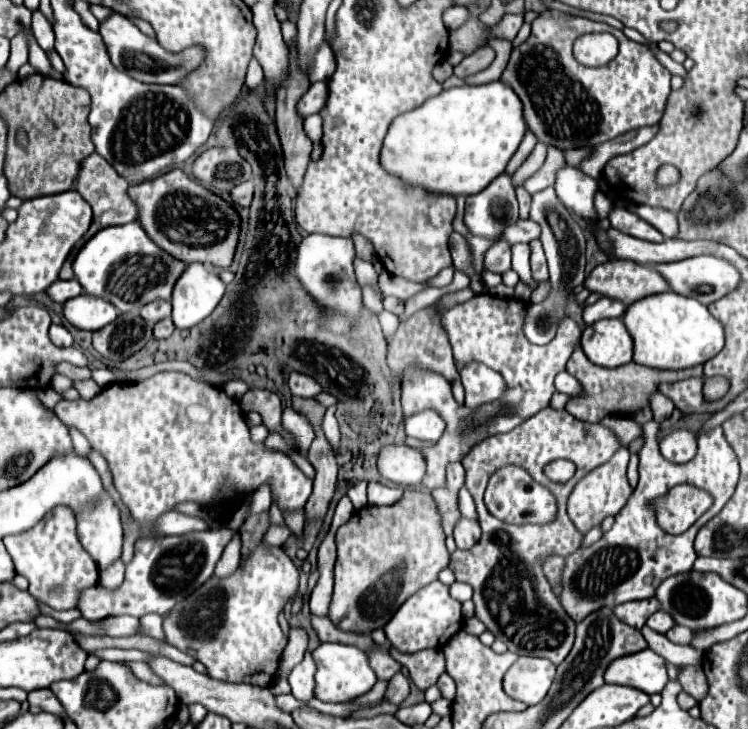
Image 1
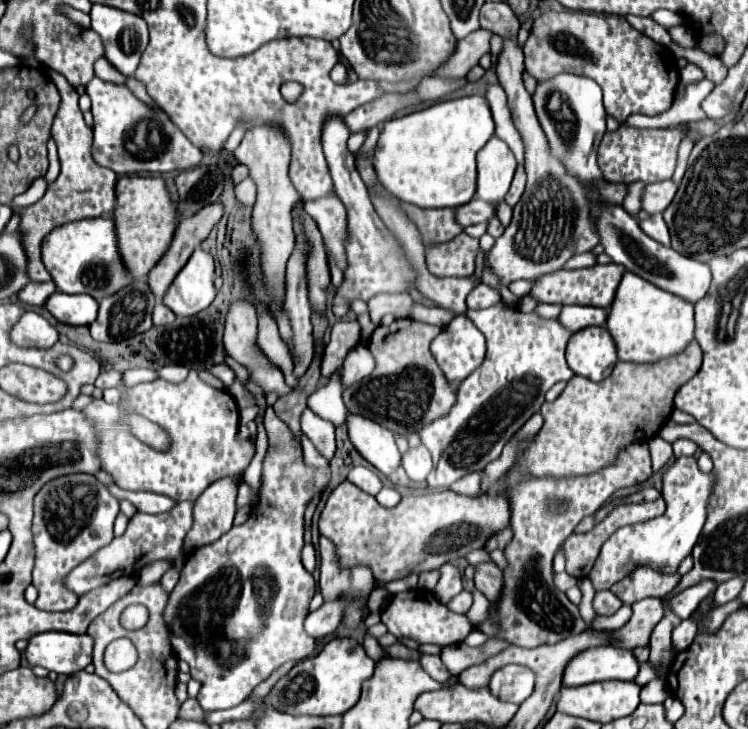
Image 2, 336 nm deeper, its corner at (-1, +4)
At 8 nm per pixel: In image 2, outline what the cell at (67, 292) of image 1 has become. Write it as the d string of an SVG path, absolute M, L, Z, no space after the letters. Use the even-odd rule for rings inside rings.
M31 281L21 293L19 293L19 299L27 305L43 305L53 293L55 293L55 283L49 281L49 283L35 283Z

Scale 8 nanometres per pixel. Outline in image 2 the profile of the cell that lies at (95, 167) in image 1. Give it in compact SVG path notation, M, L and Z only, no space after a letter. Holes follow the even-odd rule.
M49 69L51 81L57 85L61 95L61 107L53 121L53 139L59 149L59 161L61 161L61 173L59 177L47 187L47 193L43 199L39 199L35 205L29 205L25 209L15 209L15 213L21 215L19 229L25 235L25 251L31 259L31 281L51 281L51 275L45 271L45 265L41 261L41 243L45 235L49 235L55 227L61 227L71 221L87 219L87 217L101 217L107 213L113 213L115 209L115 183L117 175L109 171L107 167L101 167L95 163L91 155L91 143L93 143L93 131L85 125L83 113L79 109L79 95L75 87L69 85L69 81ZM57 125L57 127L55 127Z

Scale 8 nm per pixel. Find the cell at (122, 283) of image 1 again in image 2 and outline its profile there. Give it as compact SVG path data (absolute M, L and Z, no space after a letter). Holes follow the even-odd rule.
M105 217L81 219L79 223L57 227L43 241L41 253L43 253L43 263L57 285L57 291L63 293L71 293L71 295L87 293L101 303L105 297L115 295L117 291L133 283L129 269L125 267L125 261L119 253L113 219L105 219Z

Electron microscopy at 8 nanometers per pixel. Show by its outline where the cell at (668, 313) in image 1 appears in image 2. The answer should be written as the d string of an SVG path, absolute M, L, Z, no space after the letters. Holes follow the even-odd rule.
M627 271L611 303L607 329L615 339L619 361L657 363L661 359L669 359L683 353L685 347L695 339L693 303L673 293L667 293L653 283L637 277L635 273Z

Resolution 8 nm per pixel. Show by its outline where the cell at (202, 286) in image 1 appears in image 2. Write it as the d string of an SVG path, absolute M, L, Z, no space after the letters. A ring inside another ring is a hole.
M195 249L187 265L179 271L175 281L167 289L163 303L177 317L197 315L199 311L207 309L207 305L213 303L217 295L213 281L215 281L213 257L203 249Z

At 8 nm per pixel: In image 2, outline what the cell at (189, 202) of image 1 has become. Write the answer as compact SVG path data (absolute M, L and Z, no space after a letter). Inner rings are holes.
M121 177L117 181L115 195L115 227L119 227L123 259L127 267L131 267L131 275L135 275L135 279L145 279L173 241L177 229L177 207L161 177Z

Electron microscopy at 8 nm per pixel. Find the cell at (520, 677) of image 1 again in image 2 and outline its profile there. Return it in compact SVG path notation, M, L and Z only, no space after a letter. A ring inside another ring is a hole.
M505 665L493 673L489 687L497 699L521 705L535 689L535 673L525 665Z

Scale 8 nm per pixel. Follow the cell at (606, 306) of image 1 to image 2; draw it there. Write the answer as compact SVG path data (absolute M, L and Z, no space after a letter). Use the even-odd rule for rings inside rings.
M565 305L559 321L565 327L571 327L571 331L585 329L589 325L605 325L607 321L607 309L601 307L579 307L579 305Z

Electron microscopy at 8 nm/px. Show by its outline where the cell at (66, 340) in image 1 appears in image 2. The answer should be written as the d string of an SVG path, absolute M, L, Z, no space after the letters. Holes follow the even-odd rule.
M27 311L13 327L11 337L21 347L51 347L59 339L59 333L47 319Z

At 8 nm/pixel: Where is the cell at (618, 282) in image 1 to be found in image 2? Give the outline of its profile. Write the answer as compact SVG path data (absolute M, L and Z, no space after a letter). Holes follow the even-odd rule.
M593 265L587 269L575 269L575 271L565 271L559 269L557 273L549 273L541 279L535 281L531 295L541 301L541 303L561 303L561 305L595 305L595 307L611 307L615 291L619 287L619 281L625 273L623 265Z

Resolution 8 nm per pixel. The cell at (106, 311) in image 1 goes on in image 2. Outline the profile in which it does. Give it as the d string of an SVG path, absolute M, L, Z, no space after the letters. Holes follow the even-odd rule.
M53 293L45 307L49 313L67 325L91 325L97 319L99 303L91 295L69 295Z

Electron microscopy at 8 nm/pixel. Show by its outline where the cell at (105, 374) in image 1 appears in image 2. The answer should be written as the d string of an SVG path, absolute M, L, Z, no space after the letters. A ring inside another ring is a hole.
M129 369L123 373L125 387L133 387L137 383L145 383L145 381L153 381L153 379L157 379L157 373L153 369Z

